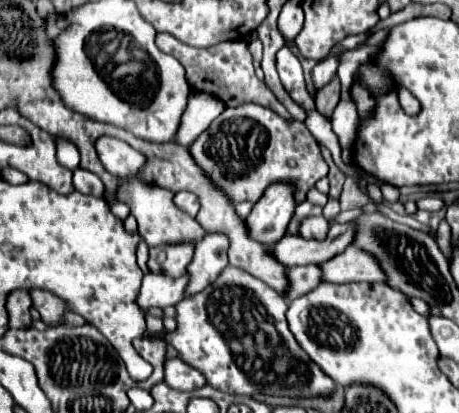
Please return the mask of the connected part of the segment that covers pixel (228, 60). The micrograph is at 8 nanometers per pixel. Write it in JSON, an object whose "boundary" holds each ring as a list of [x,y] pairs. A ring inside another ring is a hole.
{"boundary":[[[159,32],[157,38],[155,38],[155,42],[157,42],[157,46],[159,46],[161,52],[171,54],[173,58],[177,58],[183,64],[183,68],[187,72],[187,82],[189,82],[189,86],[193,90],[211,94],[211,96],[219,98],[225,106],[239,106],[239,104],[245,104],[245,102],[261,104],[265,108],[271,108],[283,120],[291,120],[291,116],[285,110],[285,106],[275,98],[275,94],[265,86],[265,82],[261,82],[261,80],[255,78],[253,58],[251,58],[251,54],[247,50],[247,42],[245,40],[221,42],[221,44],[211,46],[211,48],[193,48],[193,46],[187,46],[187,44],[179,42],[171,34]]]}

